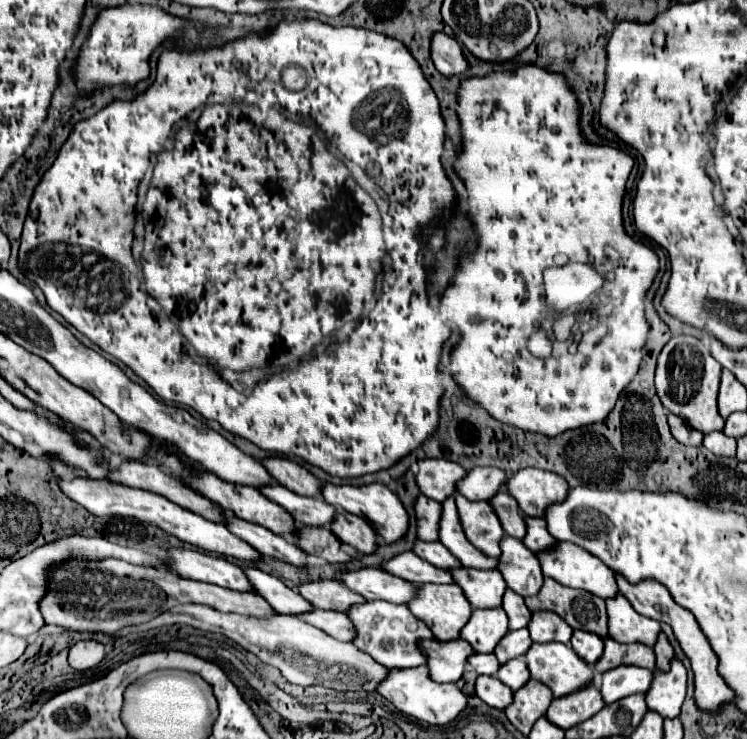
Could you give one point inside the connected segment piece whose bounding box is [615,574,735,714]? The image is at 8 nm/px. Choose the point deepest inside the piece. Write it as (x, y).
(650, 599)

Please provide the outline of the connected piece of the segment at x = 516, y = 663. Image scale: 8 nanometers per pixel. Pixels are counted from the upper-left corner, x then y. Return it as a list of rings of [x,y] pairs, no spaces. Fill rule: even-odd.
[[[515,658],[513,662],[507,662],[499,668],[497,678],[507,684],[511,690],[519,690],[521,686],[525,686],[525,682],[529,682],[531,674],[527,670],[527,664],[523,662],[523,658]]]

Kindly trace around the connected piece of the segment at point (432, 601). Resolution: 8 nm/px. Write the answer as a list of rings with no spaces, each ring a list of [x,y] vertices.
[[[425,584],[407,606],[443,642],[457,640],[473,614],[473,606],[457,584]]]

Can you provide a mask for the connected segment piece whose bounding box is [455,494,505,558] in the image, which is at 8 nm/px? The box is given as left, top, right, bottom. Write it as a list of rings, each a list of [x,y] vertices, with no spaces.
[[[455,496],[457,510],[467,540],[487,556],[501,556],[499,542],[505,536],[501,522],[489,502],[471,502],[465,496]]]

